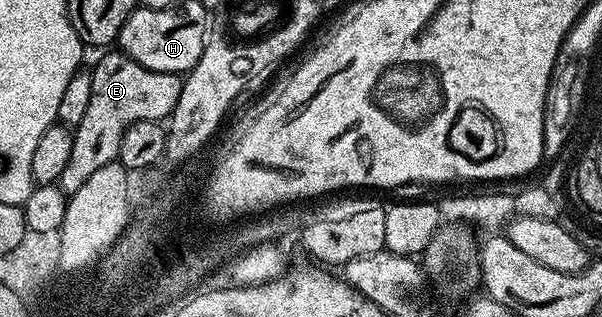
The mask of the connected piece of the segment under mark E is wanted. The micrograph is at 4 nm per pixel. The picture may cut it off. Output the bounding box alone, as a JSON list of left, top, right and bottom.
[57,51,183,195]

